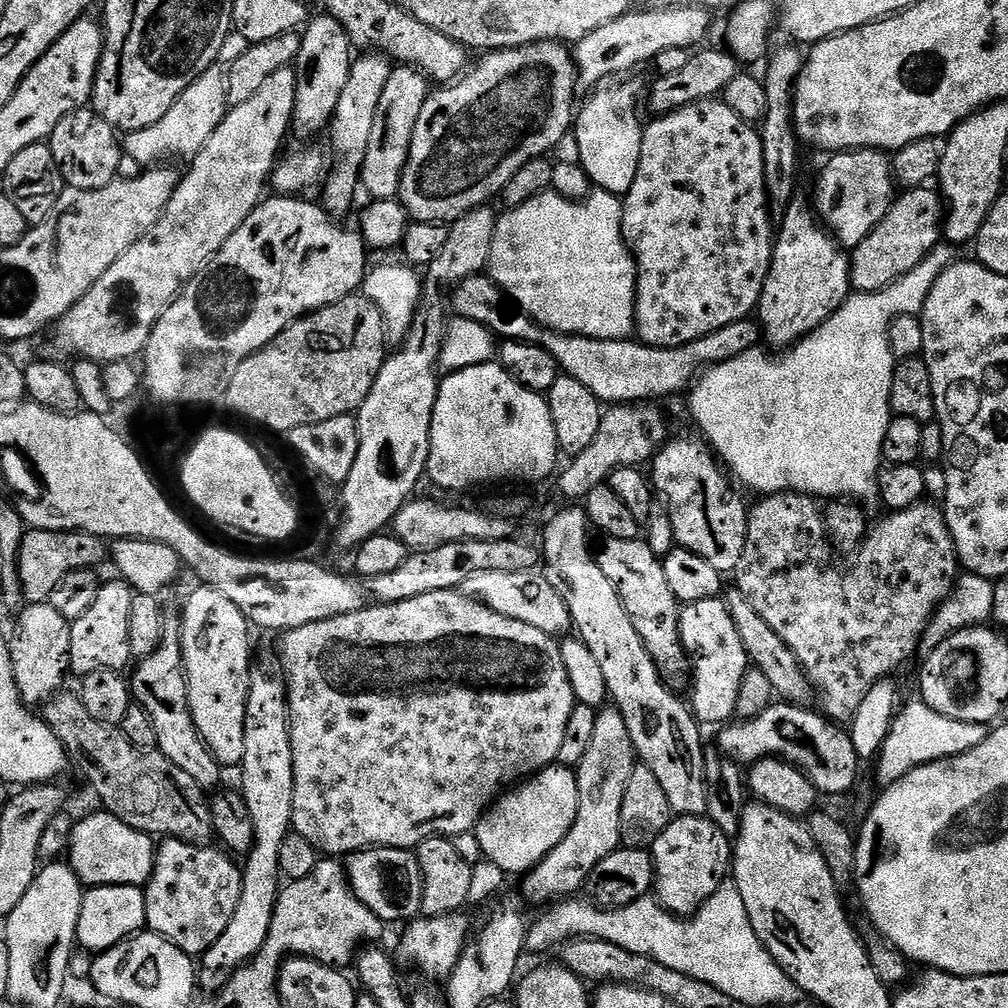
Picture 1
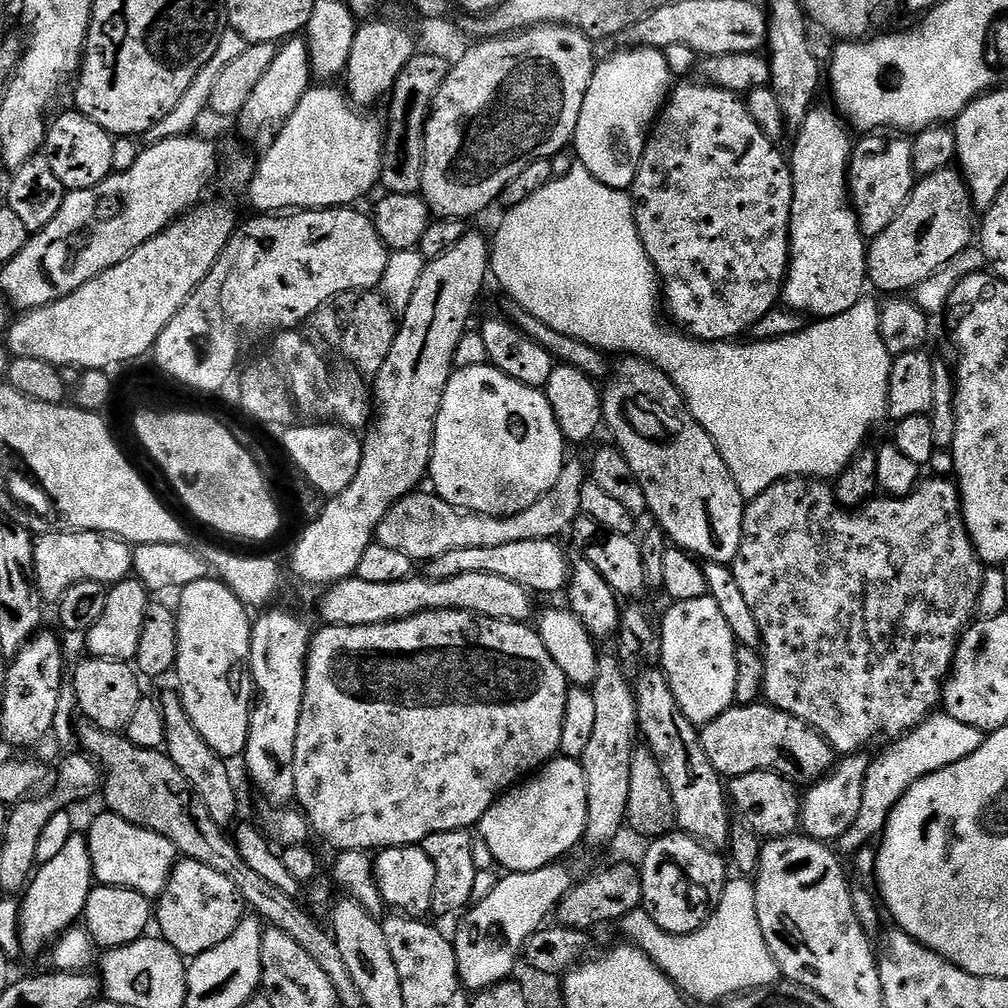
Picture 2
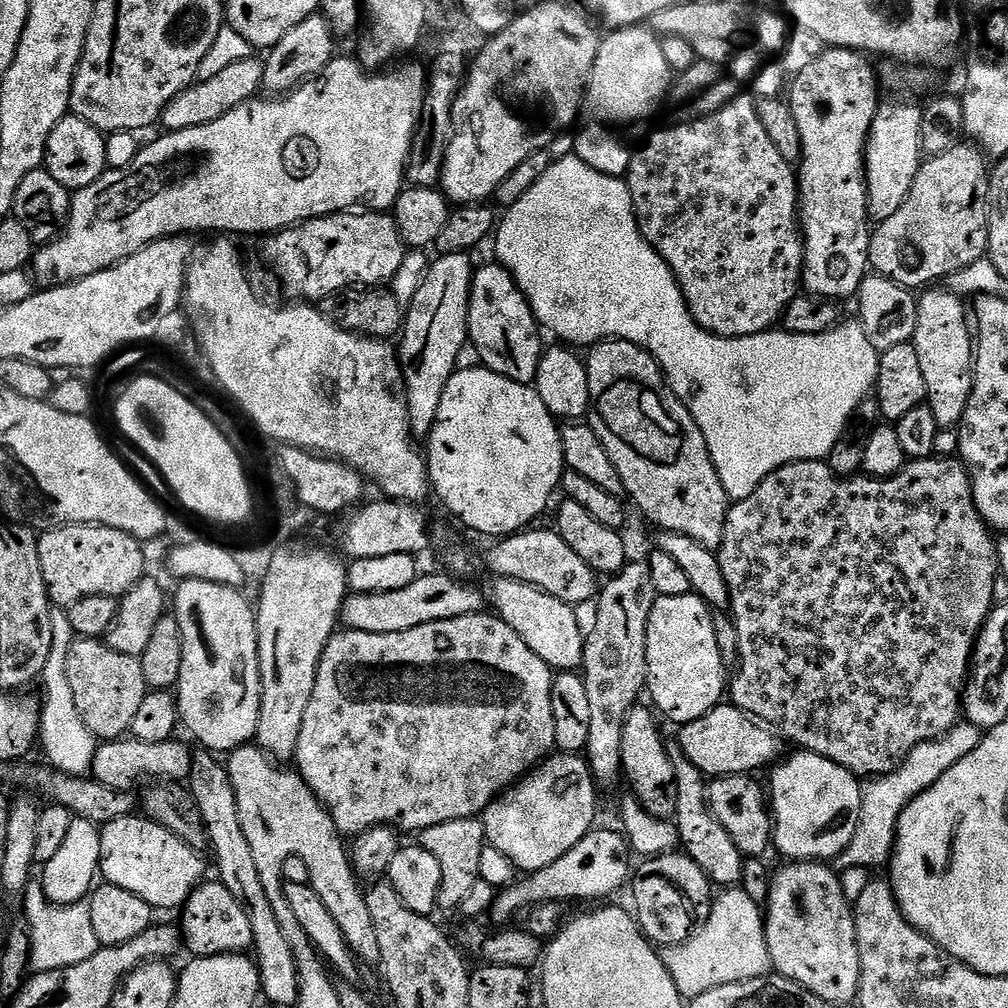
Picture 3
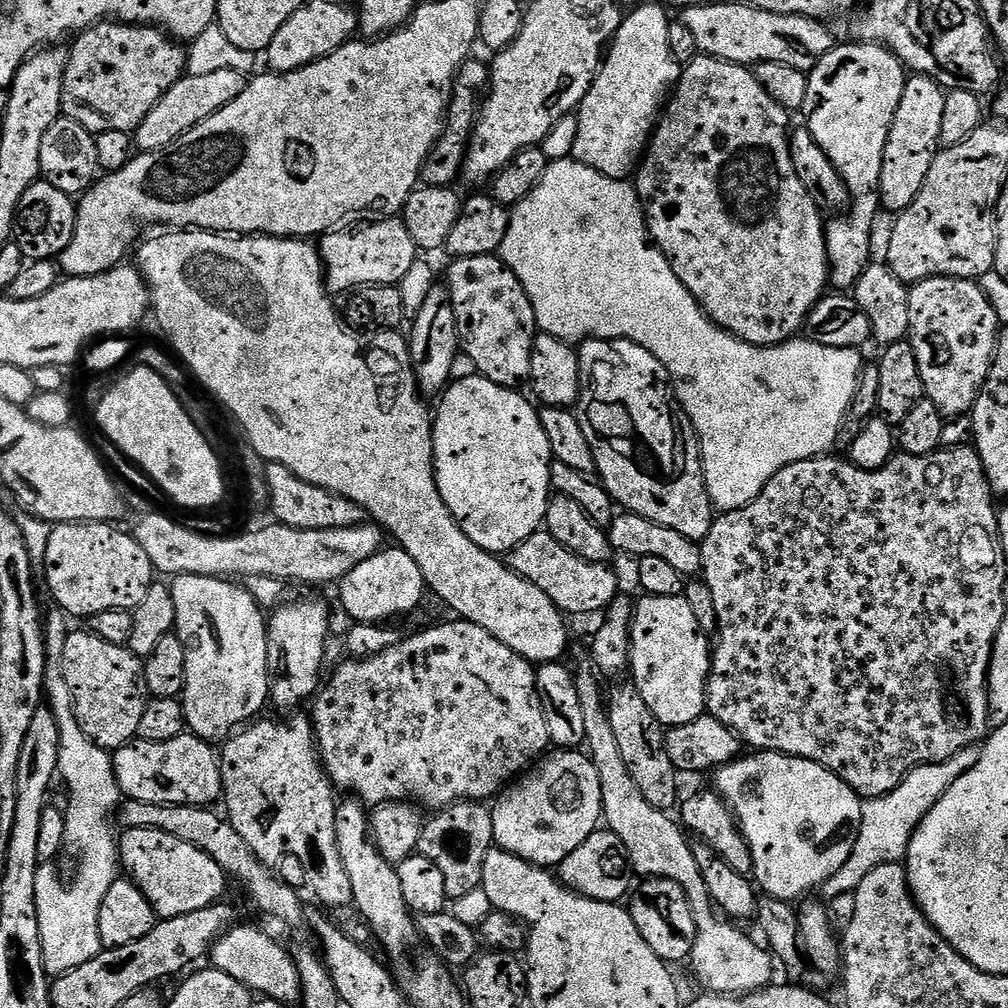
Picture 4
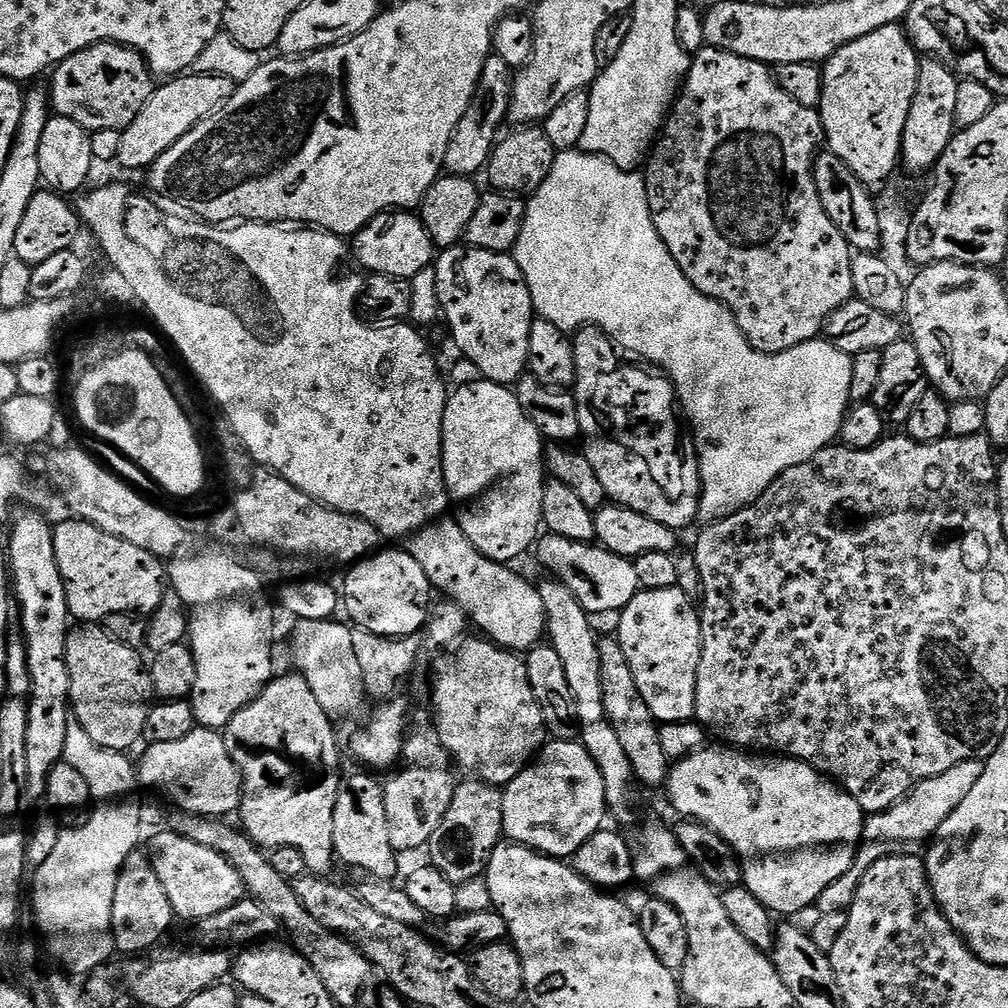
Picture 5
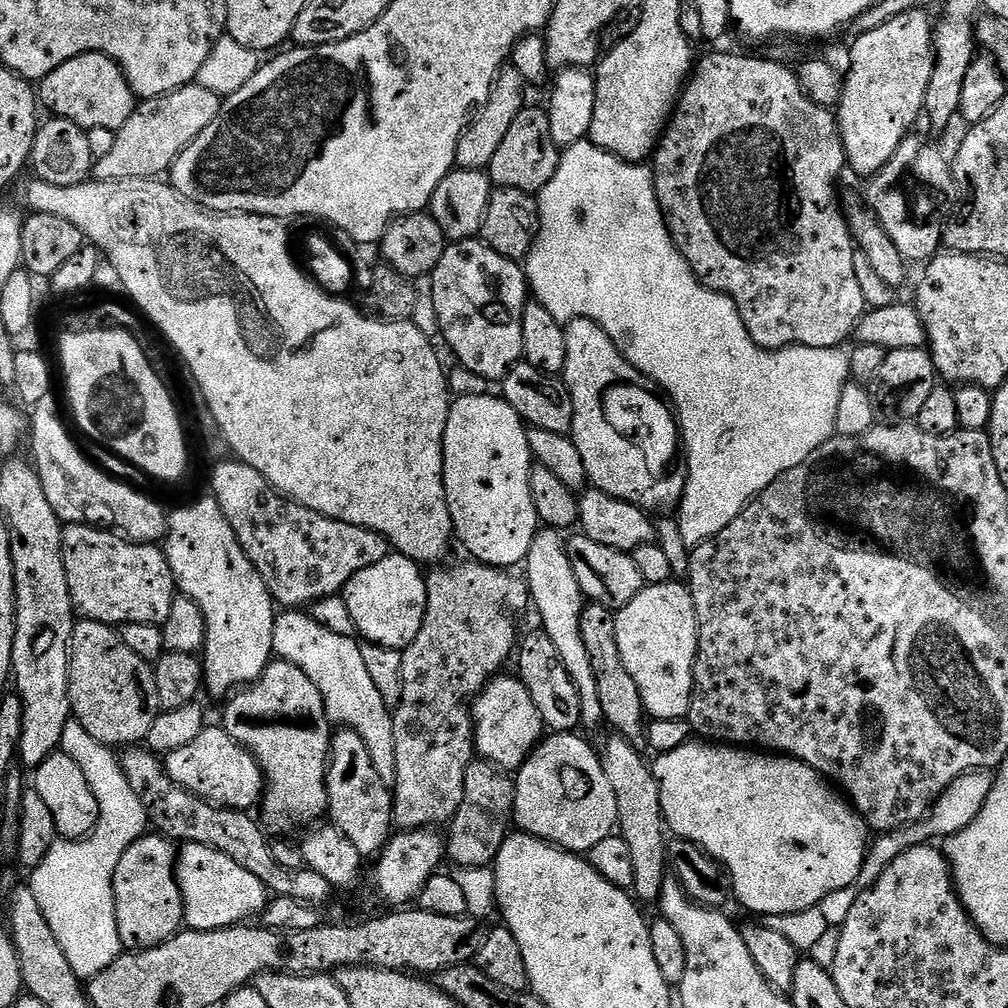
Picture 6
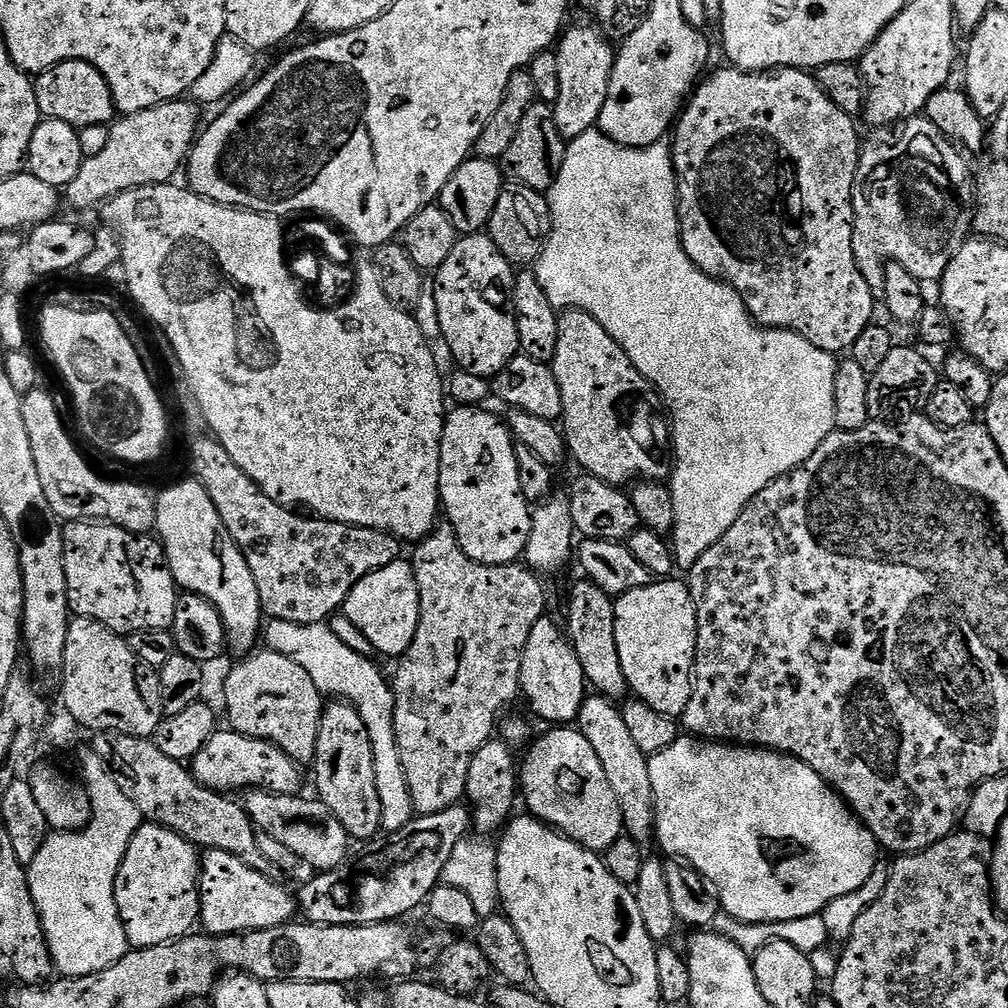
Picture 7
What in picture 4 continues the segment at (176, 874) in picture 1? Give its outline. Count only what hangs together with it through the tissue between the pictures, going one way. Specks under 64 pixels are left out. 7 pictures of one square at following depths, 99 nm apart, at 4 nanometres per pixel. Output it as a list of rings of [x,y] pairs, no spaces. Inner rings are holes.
[[[240,922],[229,928],[227,932],[221,932],[219,938],[212,943],[210,964],[211,967],[230,974],[230,978],[245,984],[249,992],[253,994],[259,994],[269,1000],[277,1000],[285,1004],[285,1006],[292,1006],[292,1004],[296,1006],[300,1003],[299,976],[298,970],[295,968],[293,953],[289,949],[284,949],[282,945],[276,944],[275,938],[270,933],[263,932],[262,929],[255,928],[252,924]]]

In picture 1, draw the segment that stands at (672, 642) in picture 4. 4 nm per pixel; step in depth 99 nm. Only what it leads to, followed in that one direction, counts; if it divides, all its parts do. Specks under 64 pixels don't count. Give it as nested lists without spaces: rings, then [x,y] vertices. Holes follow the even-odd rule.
[[[717,598],[683,605],[680,610],[680,637],[688,659],[692,661],[692,715],[704,726],[727,725],[736,716],[738,690],[750,667],[746,646],[742,646],[742,638],[738,638],[738,626],[734,626],[727,603]]]

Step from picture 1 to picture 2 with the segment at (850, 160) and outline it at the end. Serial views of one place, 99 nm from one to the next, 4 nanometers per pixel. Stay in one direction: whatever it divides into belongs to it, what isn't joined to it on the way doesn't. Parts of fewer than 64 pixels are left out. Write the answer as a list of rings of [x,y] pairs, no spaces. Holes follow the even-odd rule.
[[[868,134],[863,138],[855,141],[852,149],[852,160],[848,164],[848,191],[850,193],[850,203],[856,209],[856,218],[860,221],[860,232],[865,238],[874,238],[878,234],[882,234],[882,230],[886,230],[886,226],[890,226],[890,222],[894,222],[894,218],[898,218],[898,214],[902,210],[902,206],[906,206],[906,202],[910,198],[912,189],[916,186],[918,179],[914,169],[912,169],[912,140],[908,138],[900,138],[904,140],[887,140],[884,134]]]

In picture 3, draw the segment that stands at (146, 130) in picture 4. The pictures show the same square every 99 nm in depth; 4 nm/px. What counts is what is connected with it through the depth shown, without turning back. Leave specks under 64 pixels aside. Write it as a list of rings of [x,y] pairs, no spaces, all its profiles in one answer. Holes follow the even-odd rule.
[[[253,58],[234,62],[231,66],[226,66],[226,70],[214,74],[214,78],[197,80],[189,88],[182,90],[182,94],[178,94],[166,105],[164,113],[160,115],[159,123],[165,124],[168,132],[177,132],[194,126],[206,126],[210,122],[218,122],[218,118],[222,118],[222,114],[230,114],[230,110],[253,99],[261,91],[263,82],[263,59]]]

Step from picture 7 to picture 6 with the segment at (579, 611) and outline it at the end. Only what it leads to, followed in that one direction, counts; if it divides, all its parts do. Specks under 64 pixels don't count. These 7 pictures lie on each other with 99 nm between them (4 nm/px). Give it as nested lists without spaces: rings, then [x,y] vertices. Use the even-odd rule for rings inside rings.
[[[585,603],[581,612],[581,632],[582,642],[586,646],[589,655],[590,666],[594,668],[596,682],[598,684],[598,699],[602,702],[602,714],[607,727],[612,727],[611,731],[618,736],[625,736],[631,744],[639,745],[646,736],[646,713],[642,694],[638,694],[638,685],[634,683],[634,678],[630,678],[630,670],[626,670],[626,662],[622,662],[622,654],[618,654],[618,634],[616,633],[616,612],[613,609],[601,604]]]

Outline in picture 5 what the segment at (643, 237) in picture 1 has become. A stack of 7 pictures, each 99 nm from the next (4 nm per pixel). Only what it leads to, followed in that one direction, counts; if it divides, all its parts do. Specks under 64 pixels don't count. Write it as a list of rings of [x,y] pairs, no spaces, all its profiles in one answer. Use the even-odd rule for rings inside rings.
[[[706,46],[691,57],[688,77],[681,84],[680,94],[642,168],[652,225],[658,230],[666,250],[670,250],[674,262],[678,262],[682,274],[686,274],[686,278],[690,278],[692,285],[702,294],[722,302],[732,311],[736,316],[736,325],[754,350],[771,356],[817,339],[823,333],[830,314],[834,314],[834,310],[842,307],[847,300],[853,299],[856,291],[852,277],[854,250],[848,245],[846,238],[842,238],[842,230],[838,230],[838,226],[830,222],[826,210],[822,210],[822,198],[818,198],[818,190],[812,177],[812,161],[815,160],[816,153],[821,151],[823,140],[824,127],[819,111],[802,106],[802,102],[794,102],[794,98],[790,98],[790,94],[782,90],[769,65],[760,60],[730,54],[721,48]]]

